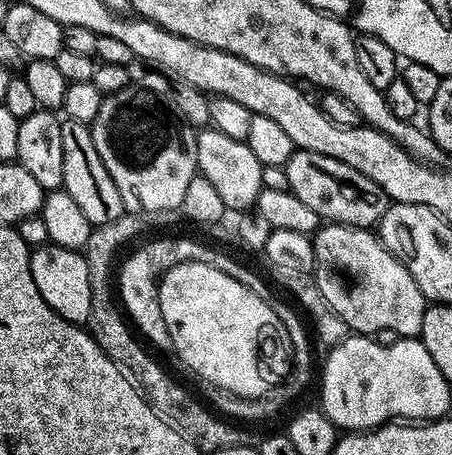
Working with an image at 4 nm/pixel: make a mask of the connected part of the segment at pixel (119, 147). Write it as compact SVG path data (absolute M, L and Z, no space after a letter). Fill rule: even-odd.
M130 86L101 97L91 131L95 150L119 189L127 212L154 212L180 209L183 194L197 170L197 132L179 122L153 92Z

